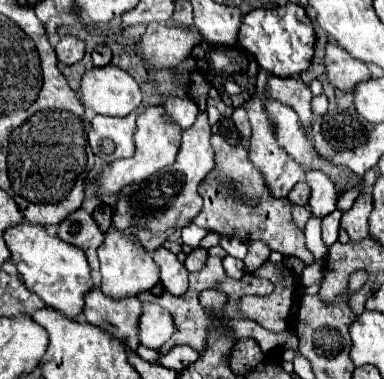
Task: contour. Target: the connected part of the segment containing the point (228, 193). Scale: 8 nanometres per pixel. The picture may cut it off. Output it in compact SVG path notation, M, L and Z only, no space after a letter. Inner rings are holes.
M217 132L211 136L211 146L215 150L215 168L213 172L199 184L199 194L203 196L203 208L195 216L195 224L207 230L213 230L223 236L237 236L245 242L265 240L272 251L279 251L284 256L295 256L306 266L314 263L314 257L308 250L303 232L295 226L291 218L291 202L287 198L273 198L267 192L267 186L259 174L259 170L249 162L249 154L243 146L231 146ZM239 196L247 196L255 200L255 206L237 204Z

